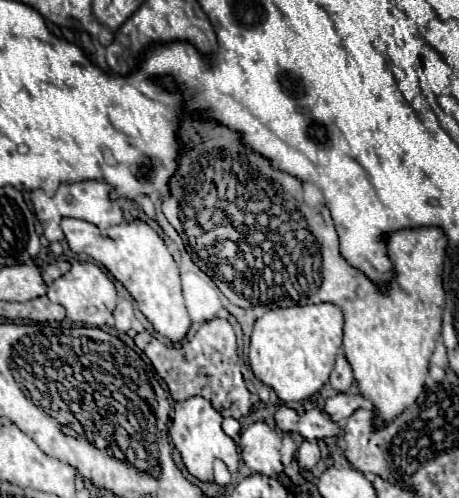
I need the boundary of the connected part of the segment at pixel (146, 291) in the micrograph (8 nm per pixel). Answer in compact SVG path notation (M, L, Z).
M63 218L61 230L65 240L73 252L89 254L97 264L105 266L115 280L123 284L123 288L135 298L143 316L153 324L153 328L171 342L179 342L189 332L191 320L181 294L181 280L177 266L167 252L161 236L145 222L133 220L129 224L119 224L105 234L87 220Z

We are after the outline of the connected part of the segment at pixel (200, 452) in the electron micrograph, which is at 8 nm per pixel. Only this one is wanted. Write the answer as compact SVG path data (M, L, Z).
M201 396L175 404L175 416L173 416L173 424L169 428L169 436L171 436L173 446L181 452L181 458L183 458L187 470L201 482L213 482L213 460L217 460L217 458L227 464L229 472L237 472L237 468L239 468L237 446L223 432L221 422L223 422L223 416L211 406L209 400L205 400Z

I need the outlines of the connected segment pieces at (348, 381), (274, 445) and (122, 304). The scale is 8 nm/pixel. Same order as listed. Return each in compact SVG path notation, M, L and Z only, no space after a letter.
M343 354L337 356L337 364L331 372L331 380L329 384L337 390L337 392L347 392L353 386L353 374L351 374L351 366L347 362L347 358Z
M255 422L247 430L243 430L237 446L241 450L245 466L253 474L259 472L277 478L283 472L283 464L279 458L281 436L275 430L271 430L265 422Z
M119 300L113 316L115 316L115 328L119 332L127 332L133 322L133 304L129 300Z

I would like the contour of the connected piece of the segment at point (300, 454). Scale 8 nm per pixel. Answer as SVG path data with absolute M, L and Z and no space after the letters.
M303 440L301 446L297 448L297 464L299 464L299 468L301 470L311 470L319 460L321 460L319 448L311 446L311 442Z

